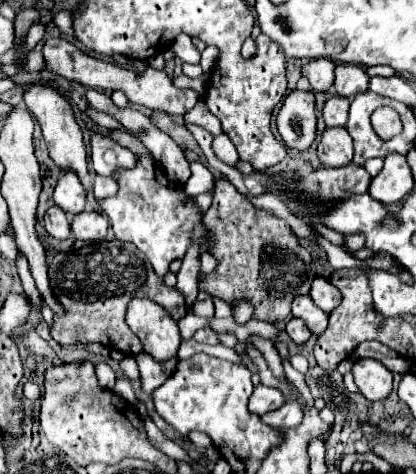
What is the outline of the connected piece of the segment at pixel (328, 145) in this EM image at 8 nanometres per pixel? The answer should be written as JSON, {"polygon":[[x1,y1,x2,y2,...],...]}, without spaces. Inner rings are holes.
{"polygon":[[327,128,317,146,317,156,327,168,347,166,353,158,353,144,349,132,345,128]]}

